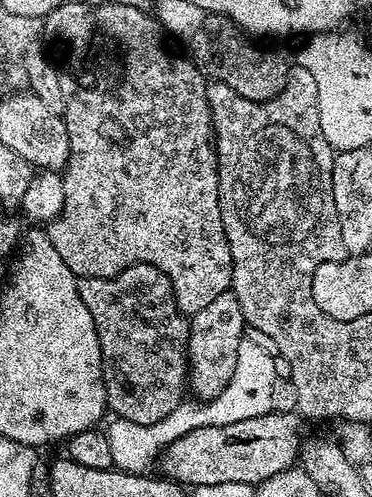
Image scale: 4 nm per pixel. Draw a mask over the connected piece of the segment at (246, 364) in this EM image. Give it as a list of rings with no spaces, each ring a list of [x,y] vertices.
[[[245,337],[240,342],[238,365],[234,365],[234,377],[230,379],[230,385],[226,385],[222,389],[222,393],[218,393],[218,397],[207,401],[180,403],[174,409],[174,413],[166,413],[166,417],[162,417],[162,421],[154,421],[154,425],[137,425],[135,421],[116,419],[114,423],[116,428],[110,431],[110,438],[112,452],[117,455],[119,462],[133,473],[147,472],[149,470],[147,467],[151,463],[153,466],[159,460],[162,454],[161,449],[169,447],[171,443],[178,441],[180,437],[194,429],[230,425],[234,421],[262,417],[274,410],[275,403],[272,402],[276,399],[276,363],[278,364],[278,359],[263,342],[260,343],[255,343],[252,337]]]

